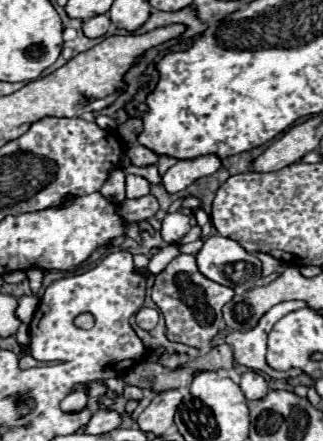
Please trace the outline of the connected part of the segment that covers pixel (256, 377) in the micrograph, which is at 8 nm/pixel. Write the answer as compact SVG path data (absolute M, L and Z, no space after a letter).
M245 372L241 376L241 390L247 396L247 400L261 400L269 394L267 380L259 372Z

